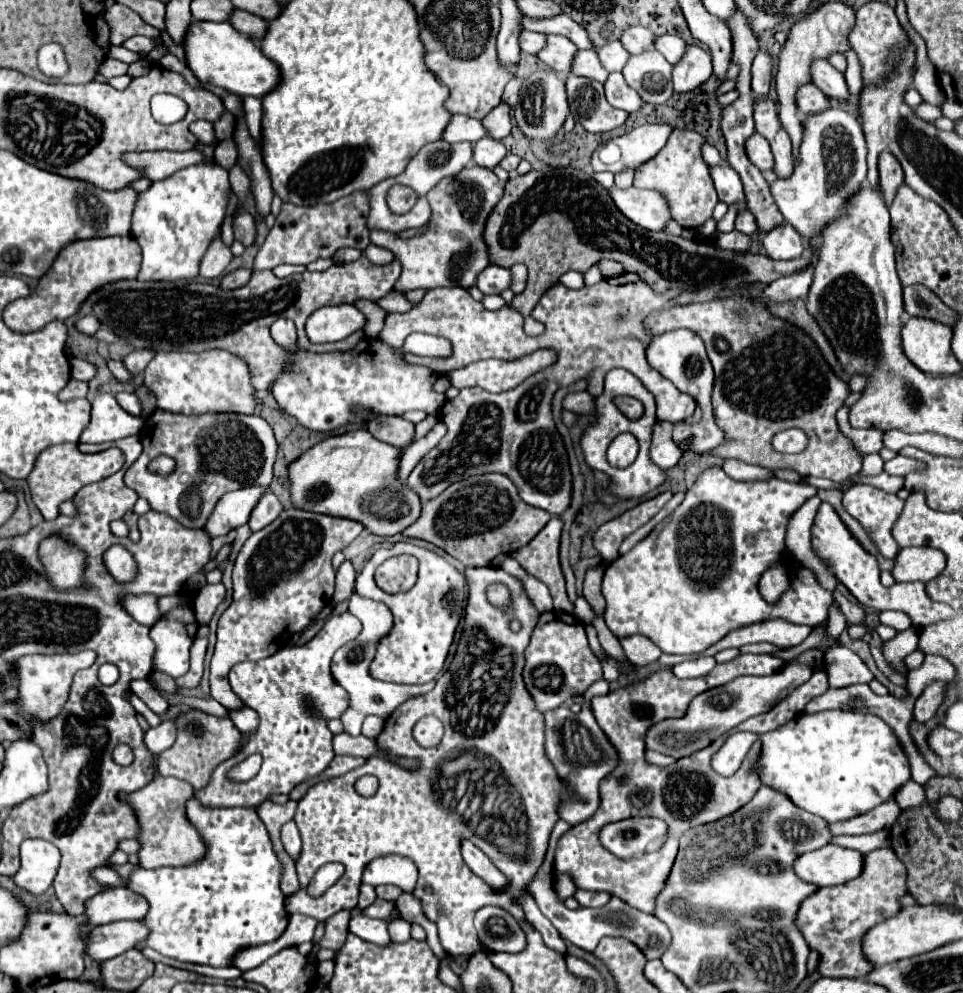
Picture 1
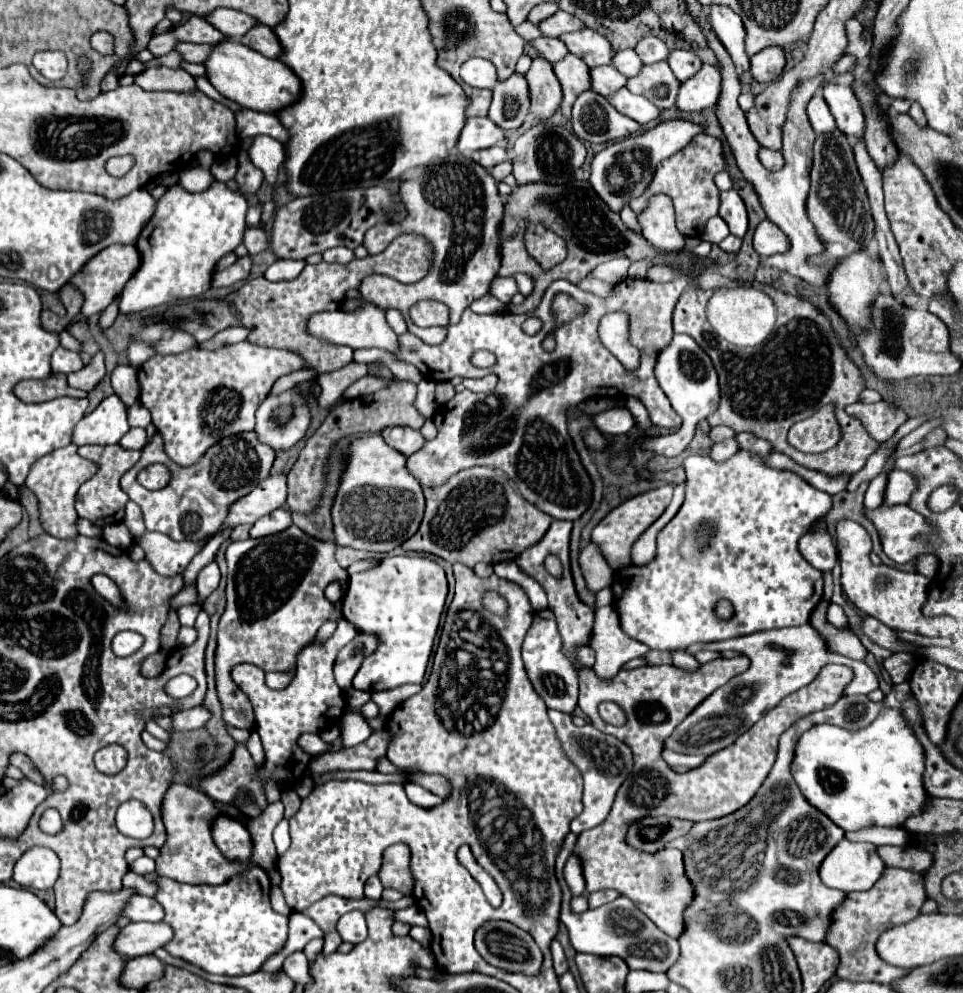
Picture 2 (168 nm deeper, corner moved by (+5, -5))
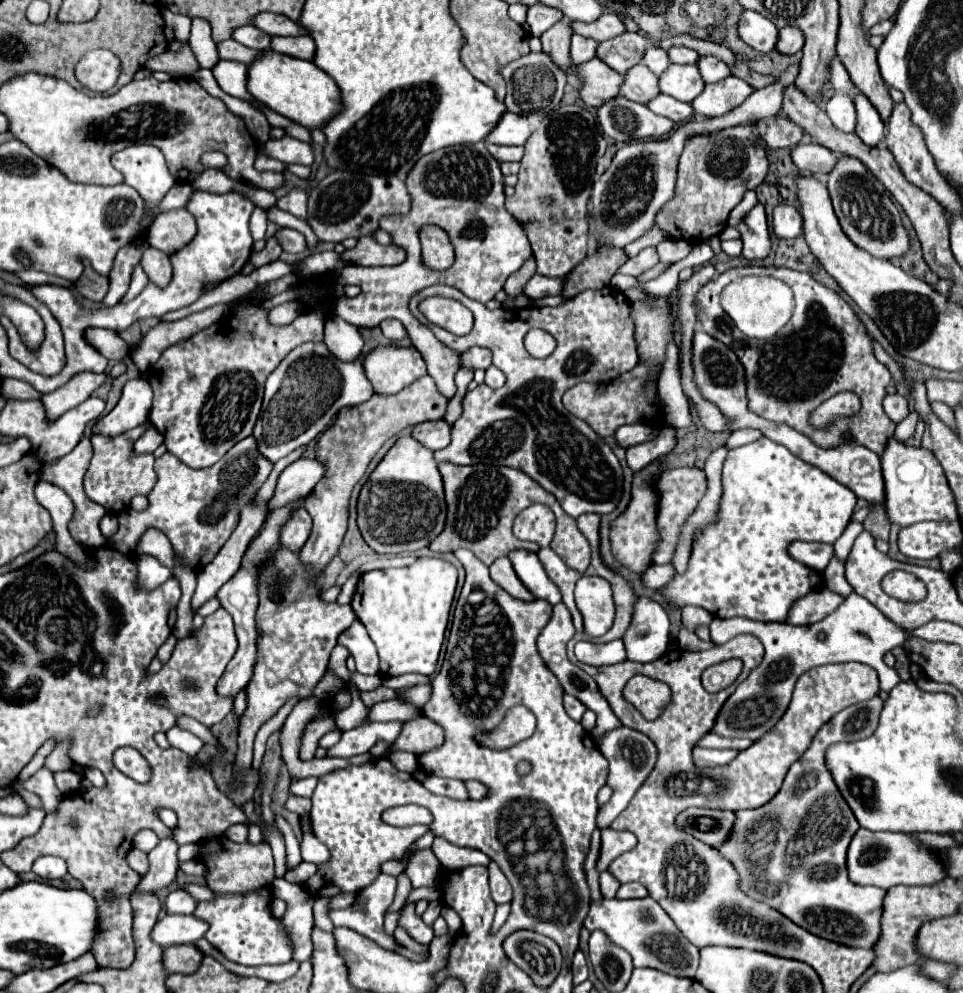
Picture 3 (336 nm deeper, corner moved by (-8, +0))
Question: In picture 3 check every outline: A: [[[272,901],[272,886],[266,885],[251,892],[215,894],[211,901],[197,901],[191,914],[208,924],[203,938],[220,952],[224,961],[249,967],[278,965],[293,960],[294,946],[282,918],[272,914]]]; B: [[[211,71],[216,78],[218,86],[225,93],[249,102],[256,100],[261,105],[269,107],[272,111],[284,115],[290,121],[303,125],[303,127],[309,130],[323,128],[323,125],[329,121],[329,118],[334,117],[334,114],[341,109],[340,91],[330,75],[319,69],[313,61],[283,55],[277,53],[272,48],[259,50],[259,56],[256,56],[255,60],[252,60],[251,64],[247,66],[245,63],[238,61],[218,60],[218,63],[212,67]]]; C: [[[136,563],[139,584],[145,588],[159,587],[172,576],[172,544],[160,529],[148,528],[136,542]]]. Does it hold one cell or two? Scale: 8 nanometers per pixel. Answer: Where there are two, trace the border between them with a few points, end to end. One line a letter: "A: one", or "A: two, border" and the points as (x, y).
A: one
B: two, border (247, 66), (245, 89), (253, 99)
C: two, border (136, 554), (153, 554), (170, 568)

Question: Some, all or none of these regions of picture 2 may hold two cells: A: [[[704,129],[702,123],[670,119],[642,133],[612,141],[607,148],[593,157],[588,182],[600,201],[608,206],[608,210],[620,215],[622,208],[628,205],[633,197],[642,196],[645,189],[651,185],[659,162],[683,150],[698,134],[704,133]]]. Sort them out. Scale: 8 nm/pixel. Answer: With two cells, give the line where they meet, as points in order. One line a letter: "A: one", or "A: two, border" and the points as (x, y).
A: one

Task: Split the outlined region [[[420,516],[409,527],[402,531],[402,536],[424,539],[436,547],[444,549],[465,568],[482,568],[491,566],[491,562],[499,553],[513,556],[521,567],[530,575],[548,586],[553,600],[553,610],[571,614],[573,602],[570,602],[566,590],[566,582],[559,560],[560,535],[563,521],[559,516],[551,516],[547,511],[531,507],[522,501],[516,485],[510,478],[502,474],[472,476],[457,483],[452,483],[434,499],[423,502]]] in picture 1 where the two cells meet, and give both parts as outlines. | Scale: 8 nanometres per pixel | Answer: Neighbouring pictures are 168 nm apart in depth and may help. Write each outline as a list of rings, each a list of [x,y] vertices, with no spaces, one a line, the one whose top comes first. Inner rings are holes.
[[[496,473],[452,483],[421,506],[420,516],[402,531],[402,536],[433,543],[465,568],[489,567],[499,553],[513,556],[521,547],[528,545],[551,519],[547,511],[524,503],[510,478]]]
[[[551,516],[546,526],[524,547],[513,553],[513,558],[530,575],[548,586],[553,600],[553,610],[571,614],[566,582],[559,560],[560,535],[563,521],[559,516]]]

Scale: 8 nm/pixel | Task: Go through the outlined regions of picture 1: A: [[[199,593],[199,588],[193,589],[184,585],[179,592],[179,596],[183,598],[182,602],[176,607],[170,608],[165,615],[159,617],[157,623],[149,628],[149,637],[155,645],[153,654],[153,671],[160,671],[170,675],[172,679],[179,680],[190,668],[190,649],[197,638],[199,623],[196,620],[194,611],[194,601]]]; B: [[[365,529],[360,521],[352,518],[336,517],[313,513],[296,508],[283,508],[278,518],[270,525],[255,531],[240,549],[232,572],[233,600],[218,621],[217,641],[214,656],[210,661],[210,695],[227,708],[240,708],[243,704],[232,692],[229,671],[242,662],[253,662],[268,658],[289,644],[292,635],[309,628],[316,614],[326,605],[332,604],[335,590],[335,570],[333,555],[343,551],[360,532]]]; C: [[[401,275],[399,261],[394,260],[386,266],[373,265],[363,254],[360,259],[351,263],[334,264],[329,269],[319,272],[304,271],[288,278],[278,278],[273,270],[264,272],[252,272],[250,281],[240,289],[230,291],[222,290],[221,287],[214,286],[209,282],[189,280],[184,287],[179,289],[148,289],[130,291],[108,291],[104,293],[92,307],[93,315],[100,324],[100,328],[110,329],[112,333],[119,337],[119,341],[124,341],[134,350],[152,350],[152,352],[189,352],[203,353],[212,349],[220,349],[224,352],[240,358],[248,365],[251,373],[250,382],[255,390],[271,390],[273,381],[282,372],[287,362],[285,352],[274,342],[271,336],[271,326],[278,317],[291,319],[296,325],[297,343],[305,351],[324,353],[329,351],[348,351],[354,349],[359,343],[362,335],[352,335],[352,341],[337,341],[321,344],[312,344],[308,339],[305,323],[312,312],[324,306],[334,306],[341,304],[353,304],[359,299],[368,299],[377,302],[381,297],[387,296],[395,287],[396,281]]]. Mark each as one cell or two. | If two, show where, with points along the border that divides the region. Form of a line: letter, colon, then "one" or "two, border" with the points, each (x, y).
A: one
B: one
C: one

